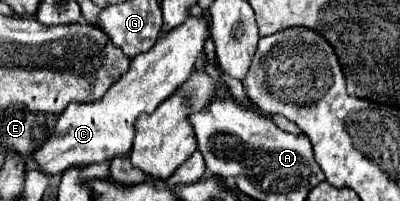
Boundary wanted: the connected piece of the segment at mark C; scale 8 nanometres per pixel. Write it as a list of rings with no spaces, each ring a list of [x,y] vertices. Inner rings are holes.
[[[206,17],[202,19],[186,19],[176,31],[168,35],[160,35],[152,51],[138,55],[130,63],[130,71],[120,77],[108,93],[96,103],[70,103],[66,111],[58,117],[56,129],[50,135],[48,143],[36,151],[34,161],[40,171],[48,175],[64,173],[68,167],[84,167],[90,163],[100,163],[112,157],[126,155],[132,147],[134,139],[134,123],[140,113],[152,113],[166,97],[174,93],[180,83],[188,79],[194,69],[196,57],[204,49],[208,33]]]

